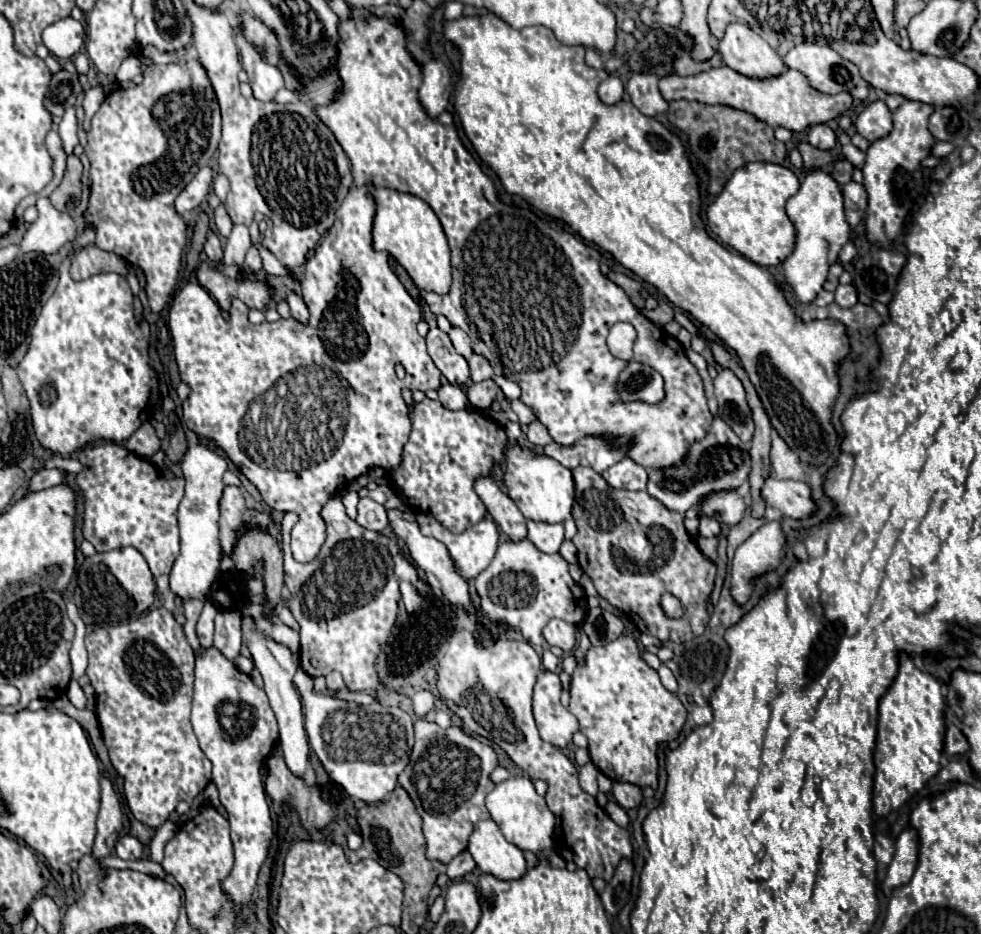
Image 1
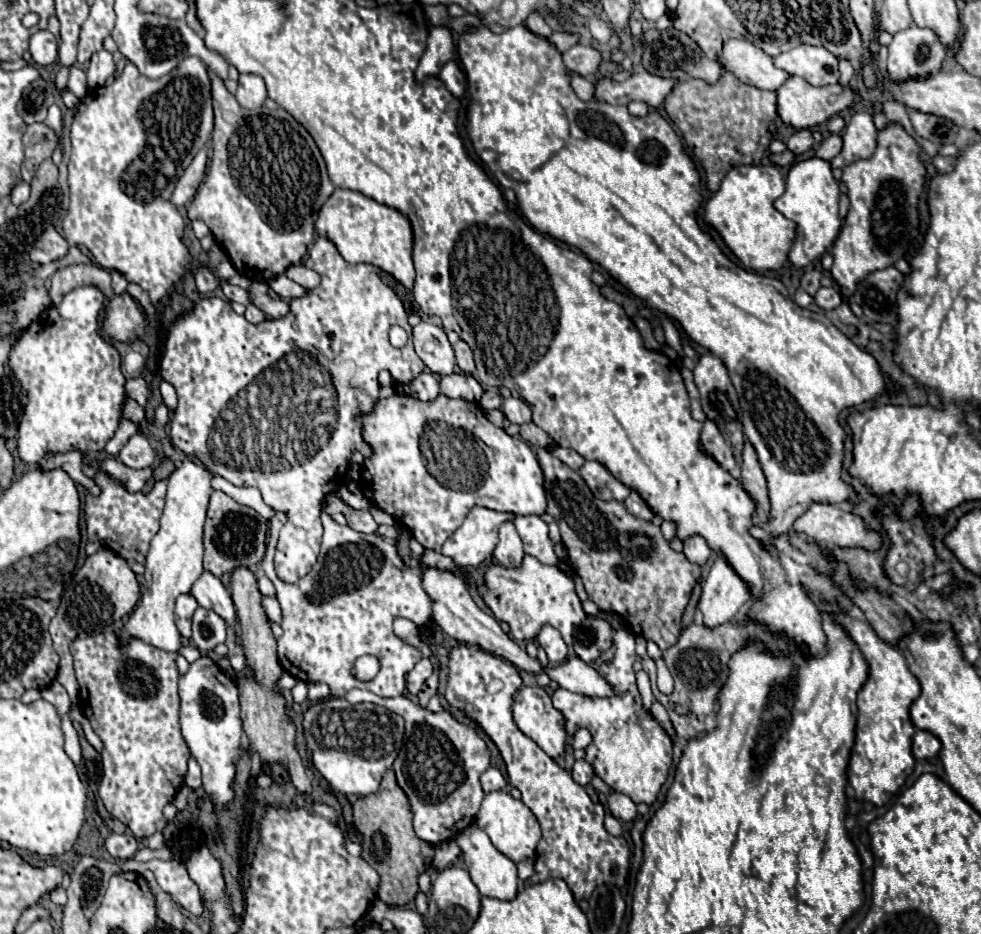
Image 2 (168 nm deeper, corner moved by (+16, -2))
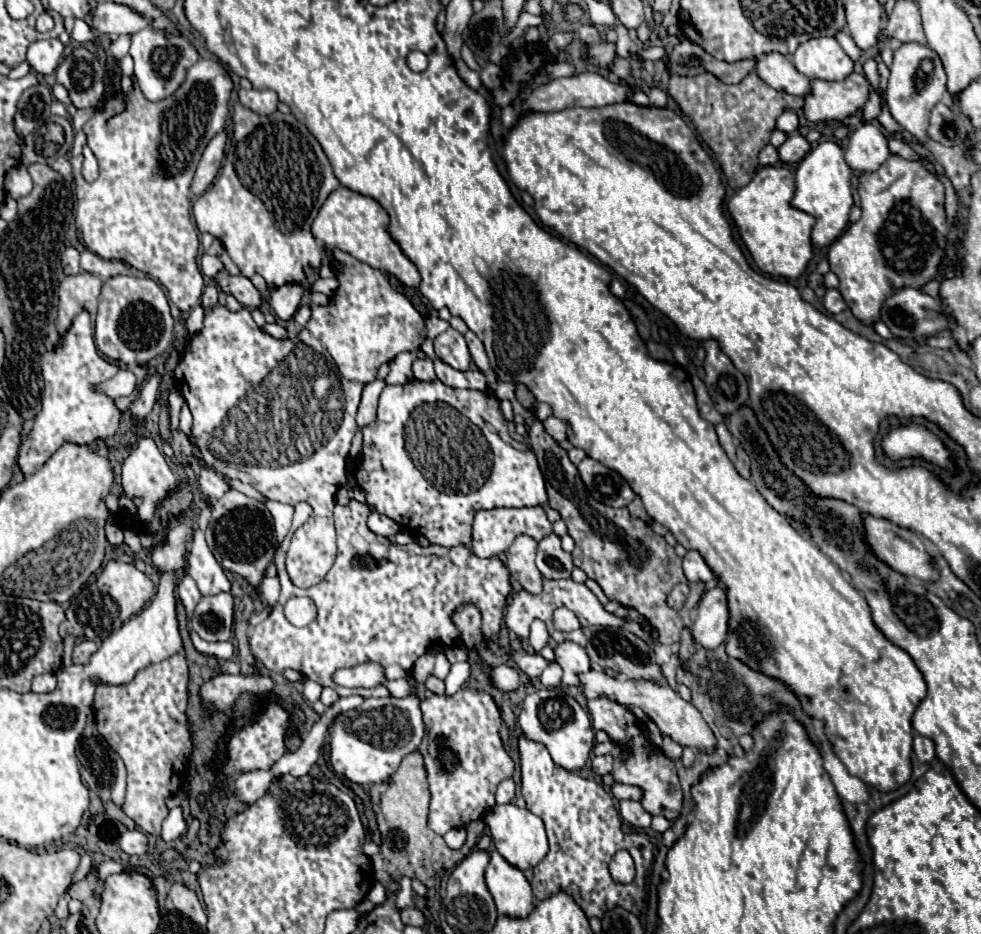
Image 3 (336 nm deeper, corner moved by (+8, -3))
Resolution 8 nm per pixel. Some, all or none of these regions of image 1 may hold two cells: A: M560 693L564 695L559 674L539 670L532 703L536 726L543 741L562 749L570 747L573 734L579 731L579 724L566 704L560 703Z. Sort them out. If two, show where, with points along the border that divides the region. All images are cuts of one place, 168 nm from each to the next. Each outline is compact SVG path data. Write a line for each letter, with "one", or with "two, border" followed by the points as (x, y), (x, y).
A: one

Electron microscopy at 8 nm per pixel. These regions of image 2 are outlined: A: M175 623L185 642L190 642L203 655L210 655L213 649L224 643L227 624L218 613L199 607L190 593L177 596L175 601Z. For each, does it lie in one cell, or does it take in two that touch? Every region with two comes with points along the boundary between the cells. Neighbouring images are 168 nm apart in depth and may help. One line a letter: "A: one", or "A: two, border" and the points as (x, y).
A: two, border (198, 606), (191, 616), (190, 641)

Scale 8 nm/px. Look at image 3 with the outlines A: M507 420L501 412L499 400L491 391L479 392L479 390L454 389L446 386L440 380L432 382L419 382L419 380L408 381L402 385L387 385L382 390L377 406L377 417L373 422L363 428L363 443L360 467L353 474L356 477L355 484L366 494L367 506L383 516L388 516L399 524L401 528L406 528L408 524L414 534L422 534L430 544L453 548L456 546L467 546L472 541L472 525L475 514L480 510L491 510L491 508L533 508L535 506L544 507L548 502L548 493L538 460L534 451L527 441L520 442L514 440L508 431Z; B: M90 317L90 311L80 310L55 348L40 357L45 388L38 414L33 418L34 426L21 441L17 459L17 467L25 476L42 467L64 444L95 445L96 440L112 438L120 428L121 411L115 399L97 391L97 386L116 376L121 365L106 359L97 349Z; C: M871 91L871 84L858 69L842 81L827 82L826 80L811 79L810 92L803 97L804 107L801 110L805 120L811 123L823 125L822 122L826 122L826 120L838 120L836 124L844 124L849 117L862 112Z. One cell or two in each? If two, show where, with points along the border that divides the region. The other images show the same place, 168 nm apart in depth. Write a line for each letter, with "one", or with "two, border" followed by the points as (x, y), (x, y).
A: one
B: one
C: one

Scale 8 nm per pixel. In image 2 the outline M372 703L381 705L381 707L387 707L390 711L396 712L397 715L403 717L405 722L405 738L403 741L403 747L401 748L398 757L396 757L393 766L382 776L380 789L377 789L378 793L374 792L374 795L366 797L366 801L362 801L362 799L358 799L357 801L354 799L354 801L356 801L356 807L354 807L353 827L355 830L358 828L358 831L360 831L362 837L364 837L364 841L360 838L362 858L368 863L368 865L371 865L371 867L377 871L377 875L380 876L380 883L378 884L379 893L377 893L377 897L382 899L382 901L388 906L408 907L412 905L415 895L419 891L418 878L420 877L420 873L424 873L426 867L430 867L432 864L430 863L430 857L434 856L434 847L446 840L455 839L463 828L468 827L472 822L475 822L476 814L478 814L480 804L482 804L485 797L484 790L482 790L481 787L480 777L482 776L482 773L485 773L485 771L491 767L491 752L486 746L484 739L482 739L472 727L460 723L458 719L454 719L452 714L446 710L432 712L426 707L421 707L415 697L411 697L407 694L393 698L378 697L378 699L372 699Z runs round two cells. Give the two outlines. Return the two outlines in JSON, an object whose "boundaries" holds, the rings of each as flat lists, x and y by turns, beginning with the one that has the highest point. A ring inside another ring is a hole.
{"boundaries":[[[409,695,393,698,378,697,372,703,387,707,397,715,401,715,405,722,405,738,403,747,391,769,395,772,396,780,406,792,413,811,413,828,418,838,431,843,433,847,440,843,455,839,463,828,475,822,480,804,485,797,481,787,480,777,491,767,491,752,484,739,472,727,460,723,446,710,429,711,421,707,415,697]],[[391,768,382,776,380,789,377,790,378,793,374,792,374,795,366,797,366,801,362,801,362,799,358,799,357,801,354,799,356,801,356,807,354,807,353,827,355,830,358,828,358,831,364,837,364,841,360,838,362,858,380,876,377,897,382,899,388,906,408,907,412,905,415,895,419,891,418,878,420,877,420,873,424,873,426,867,430,867,432,864,430,863,430,857,434,856,434,847,431,843,423,841,423,839,416,836,413,828,413,811,410,806,410,800,408,800,406,792,398,784,395,772]]]}

